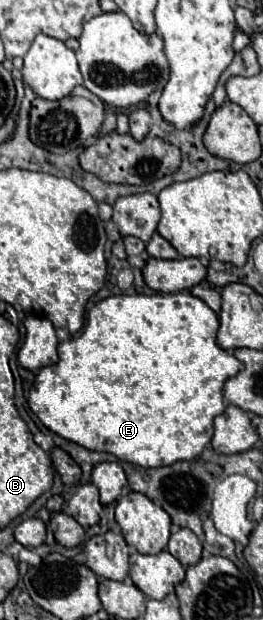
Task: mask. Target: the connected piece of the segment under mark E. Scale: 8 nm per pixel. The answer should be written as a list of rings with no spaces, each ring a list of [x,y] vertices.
[[[189,291],[183,293],[155,293],[153,295],[143,294],[120,294],[107,297],[103,301],[99,301],[87,317],[87,325],[83,327],[83,331],[79,335],[75,335],[73,339],[65,341],[59,345],[59,363],[51,365],[49,369],[41,369],[31,385],[29,391],[29,407],[31,411],[39,417],[39,421],[51,429],[53,433],[61,435],[67,441],[73,441],[85,449],[91,451],[105,451],[105,453],[113,453],[119,461],[129,461],[133,465],[139,467],[163,467],[163,465],[173,465],[175,461],[189,461],[195,459],[205,445],[211,441],[213,437],[213,419],[217,415],[221,415],[221,411],[225,411],[227,401],[223,397],[223,383],[237,375],[237,371],[241,371],[243,363],[237,361],[231,353],[227,353],[225,349],[221,349],[217,345],[217,329],[219,329],[219,317],[217,313],[199,297],[191,295]]]

